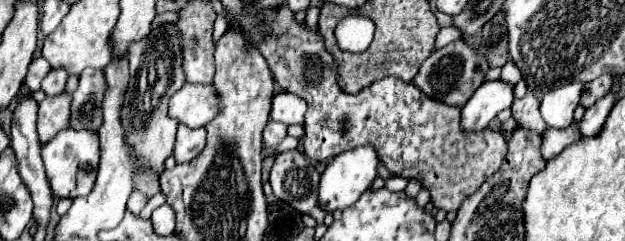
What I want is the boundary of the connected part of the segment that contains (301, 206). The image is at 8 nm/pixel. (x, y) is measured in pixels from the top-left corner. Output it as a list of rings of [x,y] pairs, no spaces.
[[[298,149],[280,153],[270,171],[270,185],[274,195],[294,207],[298,213],[314,217],[320,225],[326,213],[318,205],[318,183],[320,173]]]

